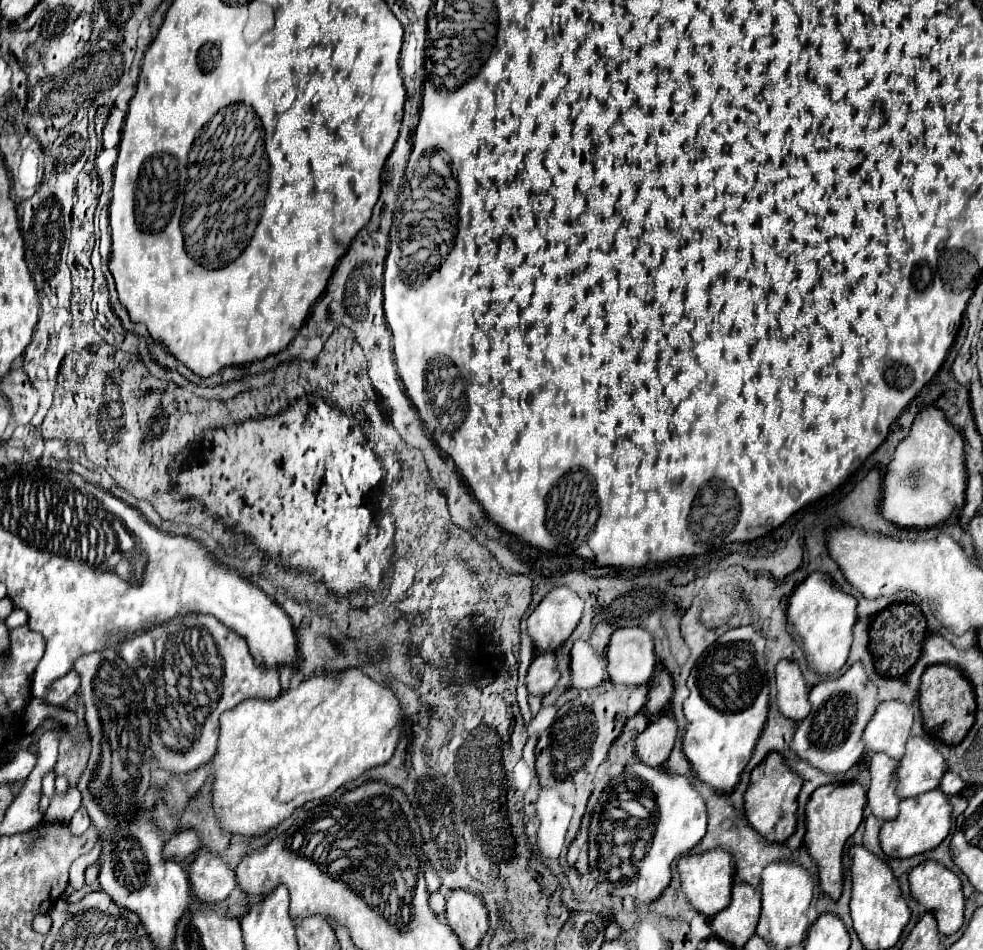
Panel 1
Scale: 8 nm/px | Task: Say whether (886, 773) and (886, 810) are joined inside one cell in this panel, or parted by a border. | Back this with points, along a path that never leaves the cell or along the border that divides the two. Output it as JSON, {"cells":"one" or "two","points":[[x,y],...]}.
{"cells":"one","points":[[885,793],[888,808]]}

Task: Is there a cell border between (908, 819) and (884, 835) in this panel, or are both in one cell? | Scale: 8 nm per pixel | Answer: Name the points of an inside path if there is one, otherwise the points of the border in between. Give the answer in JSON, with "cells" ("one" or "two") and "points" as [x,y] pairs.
{"cells":"one","points":[[885,839]]}

